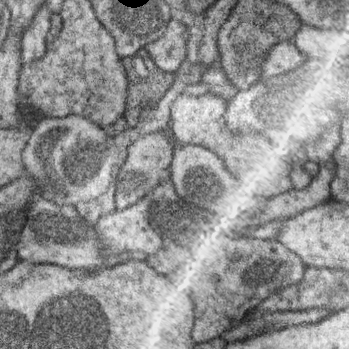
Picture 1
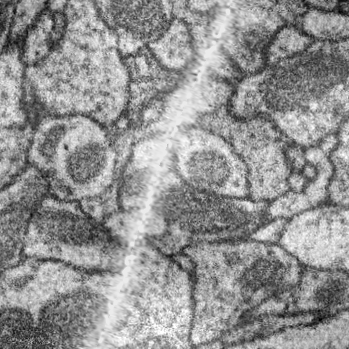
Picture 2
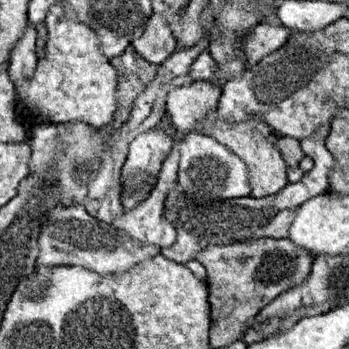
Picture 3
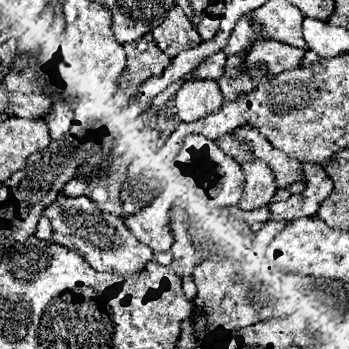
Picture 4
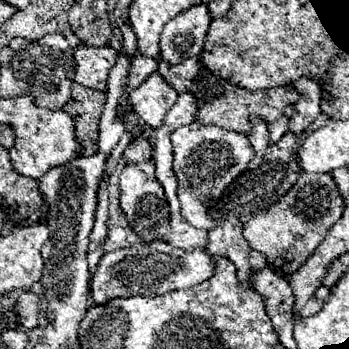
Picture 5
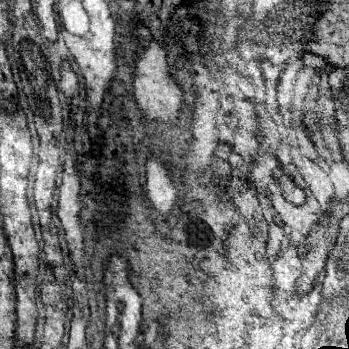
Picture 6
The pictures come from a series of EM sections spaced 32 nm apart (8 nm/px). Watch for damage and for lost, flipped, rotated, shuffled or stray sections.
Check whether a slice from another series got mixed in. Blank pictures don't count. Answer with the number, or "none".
6

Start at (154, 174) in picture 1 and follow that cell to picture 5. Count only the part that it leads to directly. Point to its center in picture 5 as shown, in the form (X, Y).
(144, 201)

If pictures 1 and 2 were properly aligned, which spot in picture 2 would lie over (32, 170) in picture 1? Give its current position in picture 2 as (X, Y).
(36, 168)

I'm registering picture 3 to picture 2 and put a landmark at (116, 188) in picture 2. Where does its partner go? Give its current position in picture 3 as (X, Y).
(118, 188)

